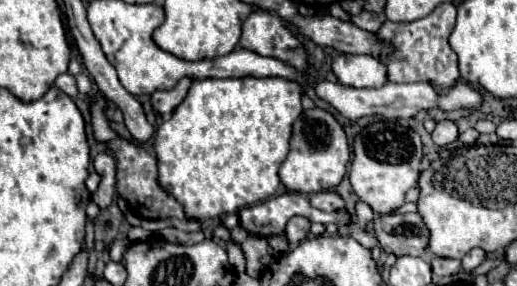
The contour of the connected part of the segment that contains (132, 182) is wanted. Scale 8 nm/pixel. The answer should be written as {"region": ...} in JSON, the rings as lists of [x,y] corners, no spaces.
{"region":[[[97,93],[95,103],[91,105],[91,115],[93,115],[91,123],[93,123],[93,129],[95,129],[95,139],[105,141],[115,153],[115,159],[117,159],[117,191],[119,191],[119,195],[129,203],[131,211],[135,215],[139,215],[141,219],[167,219],[167,217],[187,219],[185,211],[183,211],[183,205],[161,187],[155,155],[149,155],[141,145],[133,145],[129,141],[117,139],[117,135],[109,129],[109,121],[105,117],[105,105],[107,105],[105,97],[101,93]]]}

